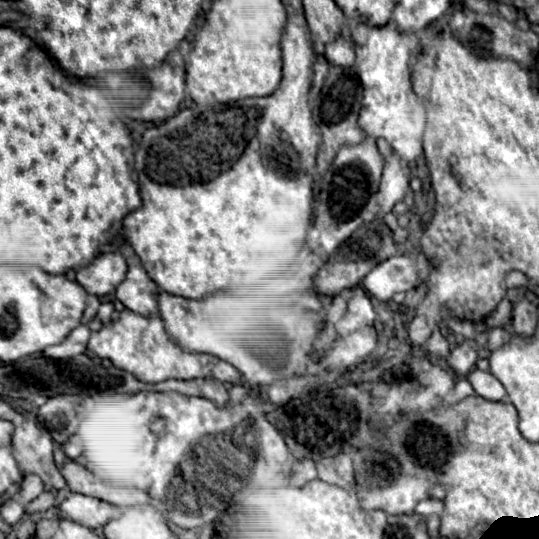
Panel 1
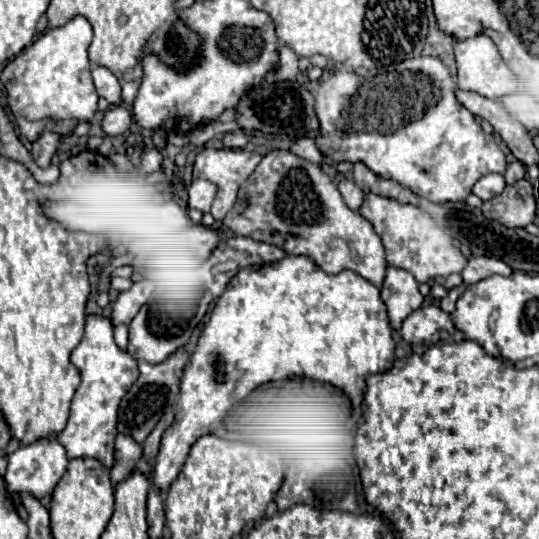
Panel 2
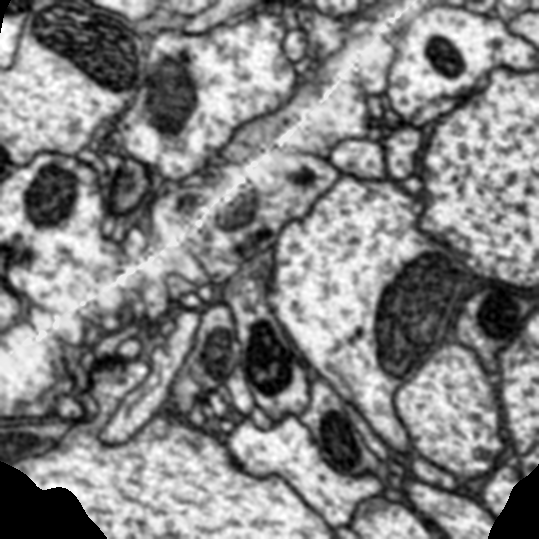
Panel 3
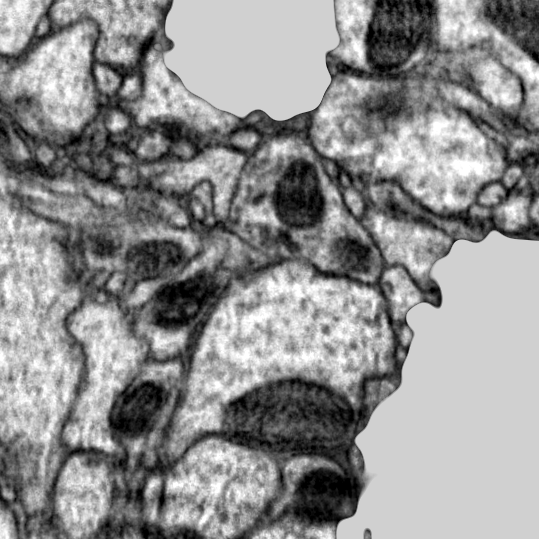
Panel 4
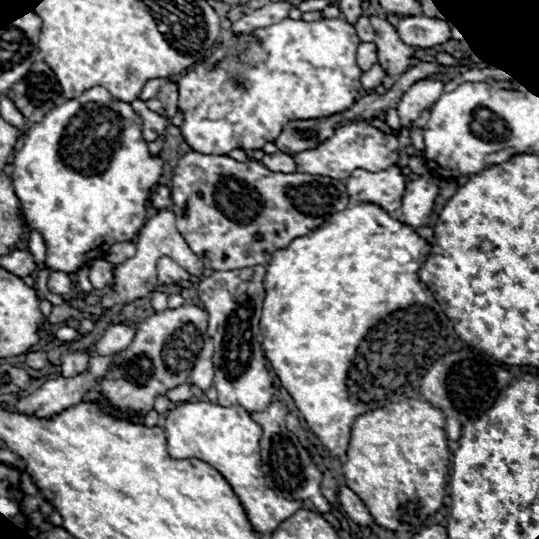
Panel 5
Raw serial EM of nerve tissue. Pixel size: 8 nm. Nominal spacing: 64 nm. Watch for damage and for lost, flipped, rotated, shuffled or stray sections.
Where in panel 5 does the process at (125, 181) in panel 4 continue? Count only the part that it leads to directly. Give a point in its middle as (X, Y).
(133, 279)

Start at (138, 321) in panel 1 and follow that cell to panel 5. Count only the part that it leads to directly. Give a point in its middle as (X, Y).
(373, 145)

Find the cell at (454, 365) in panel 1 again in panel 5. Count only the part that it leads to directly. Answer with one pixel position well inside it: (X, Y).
(60, 282)

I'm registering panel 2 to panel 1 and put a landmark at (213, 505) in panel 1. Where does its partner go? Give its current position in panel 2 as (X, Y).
(406, 69)

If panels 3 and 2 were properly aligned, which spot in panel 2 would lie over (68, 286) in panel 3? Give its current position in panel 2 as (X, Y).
(170, 101)

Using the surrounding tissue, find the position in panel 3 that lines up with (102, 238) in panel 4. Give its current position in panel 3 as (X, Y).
(173, 398)

